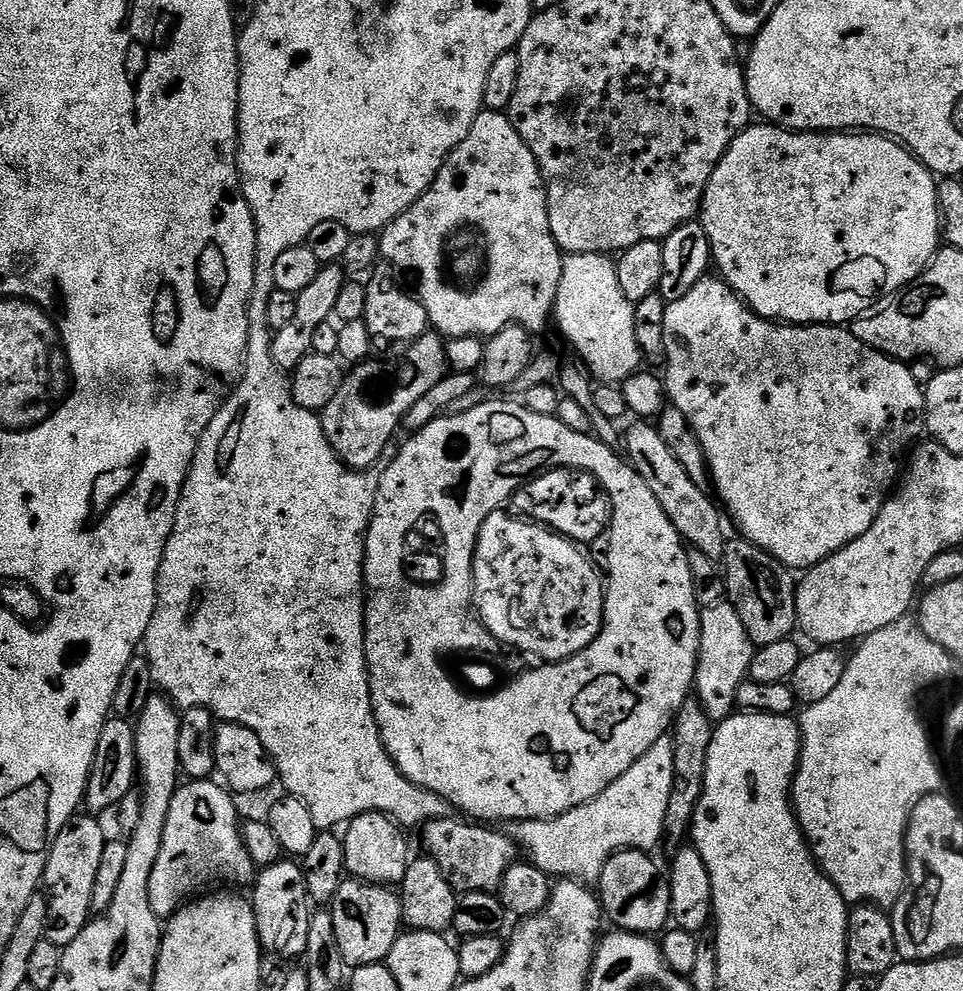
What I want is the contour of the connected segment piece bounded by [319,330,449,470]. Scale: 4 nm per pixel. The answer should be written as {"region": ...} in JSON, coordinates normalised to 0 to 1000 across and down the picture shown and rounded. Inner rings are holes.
{"region":[[[445,333],[433,343],[427,343],[424,347],[416,347],[410,352],[411,355],[403,364],[398,367],[391,361],[383,361],[376,367],[372,367],[360,372],[361,376],[356,376],[355,382],[349,388],[347,402],[331,417],[334,426],[334,434],[343,446],[343,450],[353,461],[353,465],[361,469],[362,472],[371,474],[382,474],[387,471],[386,467],[399,456],[399,451],[407,444],[407,439],[420,427],[420,420],[442,398],[450,390],[455,390],[459,381],[466,374],[465,362],[463,361],[462,340]]]}

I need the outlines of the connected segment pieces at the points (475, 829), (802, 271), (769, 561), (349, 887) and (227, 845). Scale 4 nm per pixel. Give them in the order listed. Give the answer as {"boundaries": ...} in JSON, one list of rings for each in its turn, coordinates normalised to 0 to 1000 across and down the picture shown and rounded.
{"boundaries":[[[[462,825],[459,827],[448,827],[445,831],[439,832],[440,840],[440,856],[448,868],[453,871],[453,876],[461,885],[463,890],[467,890],[467,894],[475,902],[484,900],[510,900],[514,901],[520,890],[523,888],[525,878],[530,878],[532,872],[537,871],[538,853],[531,844],[522,839],[514,840],[514,835],[499,834],[494,829],[483,829],[481,826],[469,827],[470,825]]],[[[789,123],[789,126],[778,127],[772,133],[766,135],[766,139],[762,139],[760,146],[754,151],[754,155],[750,159],[750,163],[746,163],[746,168],[741,172],[741,176],[737,176],[737,184],[733,188],[733,196],[731,202],[727,205],[725,215],[725,225],[733,232],[733,236],[737,240],[737,248],[739,249],[739,266],[749,283],[755,285],[760,292],[768,298],[768,302],[777,308],[781,314],[786,315],[791,321],[796,323],[805,323],[812,327],[866,327],[869,329],[884,328],[886,323],[892,319],[898,318],[911,310],[915,305],[921,304],[923,301],[931,298],[936,293],[949,286],[958,274],[964,271],[964,267],[968,265],[973,254],[978,249],[978,231],[976,229],[976,213],[974,212],[974,200],[972,199],[972,191],[974,182],[958,163],[951,160],[938,145],[917,136],[917,135],[882,135],[881,133],[823,133],[817,129],[803,127],[796,123]]],[[[772,543],[757,544],[752,551],[750,589],[754,594],[755,608],[762,612],[775,640],[785,654],[800,652],[800,648],[812,648],[828,637],[827,590],[823,578],[807,567],[800,558],[783,551]]],[[[359,886],[347,902],[343,919],[347,926],[351,959],[355,959],[355,967],[362,978],[369,979],[402,970],[409,951],[417,942],[420,930],[415,905],[406,895]]],[[[223,786],[191,789],[184,794],[177,809],[177,821],[172,825],[172,842],[168,842],[168,858],[164,862],[164,870],[160,870],[160,882],[156,882],[156,914],[162,924],[167,926],[182,924],[192,912],[207,905],[213,898],[219,897],[216,895],[226,891],[227,888],[233,894],[241,894],[237,892],[258,894],[265,889],[268,877],[253,853],[251,827],[245,824],[244,809],[246,810],[242,800]]]]}

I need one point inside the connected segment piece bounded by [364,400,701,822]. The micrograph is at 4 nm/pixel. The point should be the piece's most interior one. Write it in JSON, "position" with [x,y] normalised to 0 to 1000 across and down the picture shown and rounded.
{"position":[574,749]}

